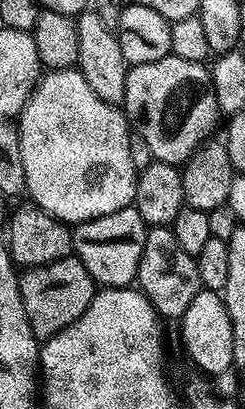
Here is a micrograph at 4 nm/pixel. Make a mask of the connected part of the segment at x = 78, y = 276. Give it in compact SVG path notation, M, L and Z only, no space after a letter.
M67 257L25 268L18 281L18 292L35 339L45 341L60 333L76 317L80 317L84 309L88 309L96 293L96 284L77 257Z

